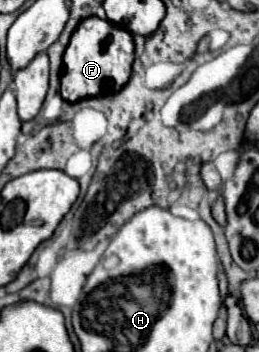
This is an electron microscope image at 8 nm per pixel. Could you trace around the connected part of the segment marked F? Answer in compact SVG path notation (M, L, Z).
M99 17L83 19L71 35L71 41L63 55L61 95L65 101L75 103L83 97L97 97L111 91L121 91L129 81L133 65L133 35L115 23Z

